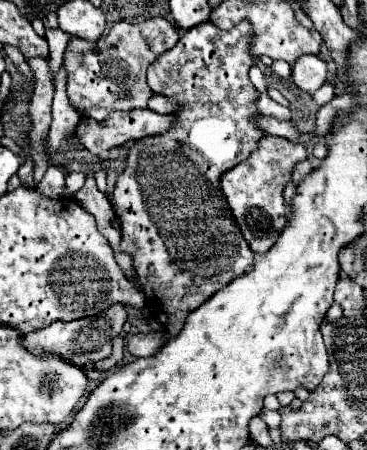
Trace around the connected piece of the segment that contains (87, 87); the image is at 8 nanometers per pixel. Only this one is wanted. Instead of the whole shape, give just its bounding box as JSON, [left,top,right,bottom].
[64,17,180,123]

